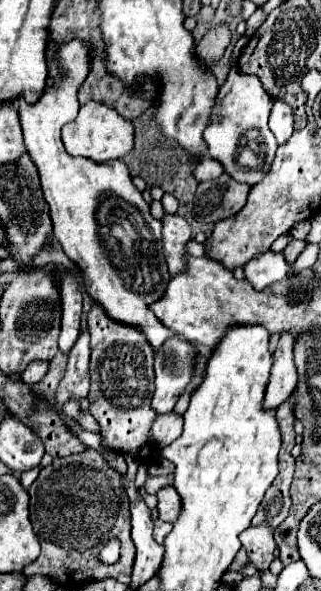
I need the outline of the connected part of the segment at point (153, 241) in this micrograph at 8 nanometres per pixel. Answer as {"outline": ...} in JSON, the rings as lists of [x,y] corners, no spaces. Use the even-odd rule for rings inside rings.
{"outline":[[[49,37],[47,43],[47,65],[49,65],[49,79],[47,87],[41,93],[41,99],[37,103],[29,105],[25,99],[17,99],[17,111],[21,119],[21,129],[27,145],[27,153],[37,165],[39,179],[41,179],[41,189],[45,195],[45,201],[51,211],[53,219],[53,235],[61,243],[65,255],[79,265],[83,271],[87,285],[87,293],[91,295],[93,301],[103,305],[105,313],[113,317],[119,323],[127,325],[137,325],[147,341],[153,345],[153,349],[161,347],[165,339],[169,339],[173,333],[149,311],[149,303],[157,301],[163,297],[163,291],[169,283],[169,271],[167,263],[163,257],[161,249],[161,221],[153,219],[149,213],[149,203],[141,197],[141,193],[135,189],[131,183],[131,175],[125,167],[123,161],[109,161],[105,165],[93,163],[93,159],[85,157],[73,157],[65,151],[63,141],[61,141],[61,129],[69,121],[77,117],[79,111],[79,101],[77,101],[77,87],[85,81],[89,65],[87,65],[87,47],[83,47],[83,41],[73,39],[69,43],[53,43]]]}

